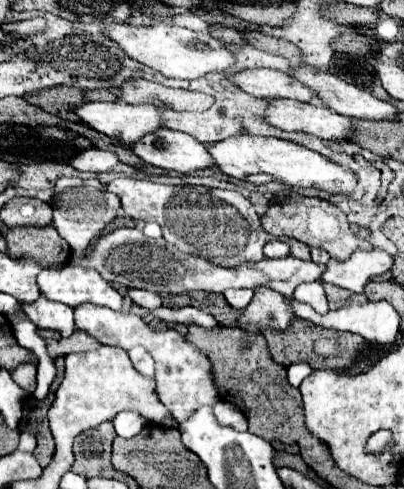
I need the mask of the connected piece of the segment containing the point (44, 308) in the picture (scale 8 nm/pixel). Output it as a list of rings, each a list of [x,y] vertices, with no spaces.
[[[38,297],[38,301],[26,303],[22,305],[22,309],[36,327],[60,331],[62,337],[68,337],[70,333],[74,333],[72,309],[68,305],[46,301],[46,297]]]

